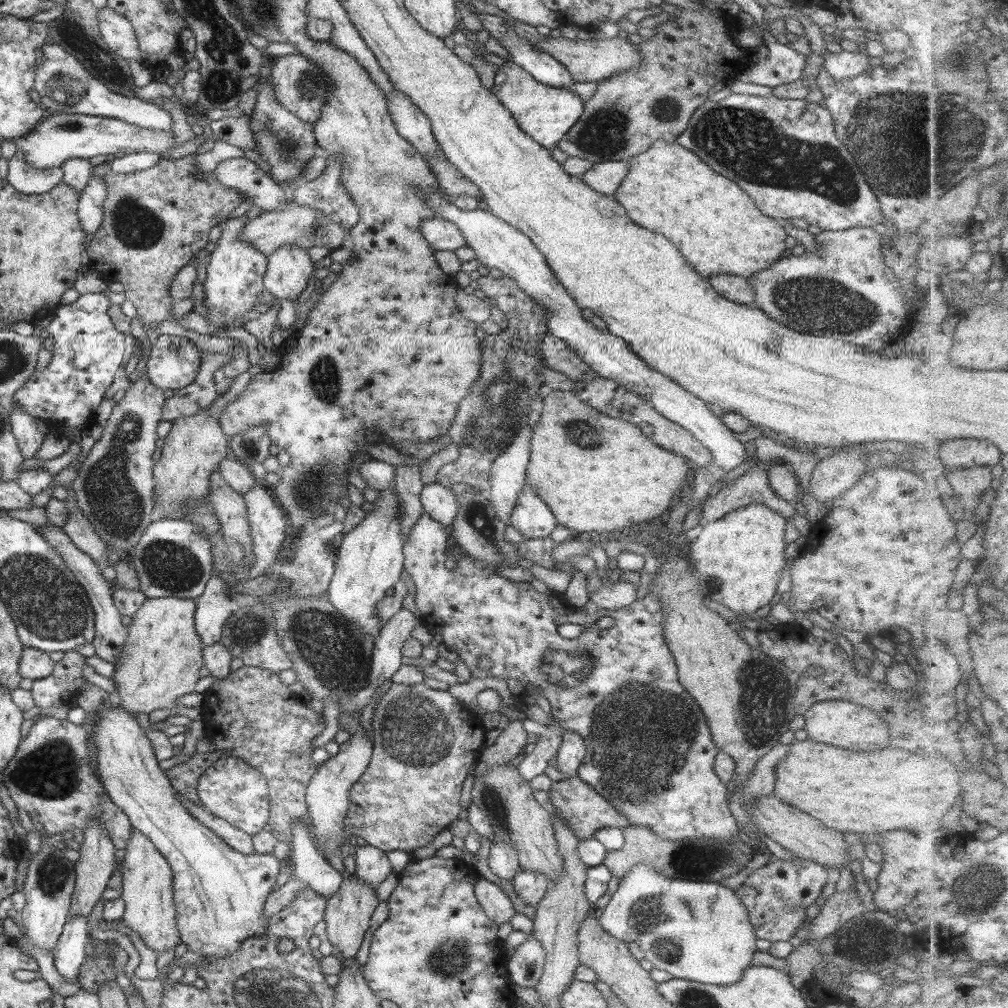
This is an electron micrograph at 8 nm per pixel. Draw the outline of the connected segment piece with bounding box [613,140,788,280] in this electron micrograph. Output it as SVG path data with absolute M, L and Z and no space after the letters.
M658 140L644 153L630 159L628 174L613 197L636 225L664 234L691 268L706 280L720 274L750 280L754 274L770 268L787 249L785 241L788 235L779 220L762 214L732 180L710 170L698 155L677 142Z

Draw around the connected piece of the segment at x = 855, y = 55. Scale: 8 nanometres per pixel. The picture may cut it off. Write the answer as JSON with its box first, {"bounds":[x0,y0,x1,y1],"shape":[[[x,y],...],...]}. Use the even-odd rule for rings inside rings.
{"bounds":[823,50,870,80],"shape":[[[842,50],[839,53],[829,53],[825,57],[823,68],[826,72],[836,78],[836,80],[844,80],[854,78],[862,74],[870,66],[870,57],[860,52],[849,52]]]}

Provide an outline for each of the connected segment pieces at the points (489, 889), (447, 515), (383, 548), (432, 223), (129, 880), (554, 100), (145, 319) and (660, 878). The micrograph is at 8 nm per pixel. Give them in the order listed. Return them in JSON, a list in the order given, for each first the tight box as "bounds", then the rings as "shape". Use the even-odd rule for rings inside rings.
[{"bounds":[474,878,516,925],"shape":[[[478,878],[474,884],[474,894],[486,916],[496,922],[496,925],[510,922],[516,910],[510,897],[498,885],[484,878]]]},{"bounds":[420,483,458,529],"shape":[[[437,483],[425,485],[420,502],[424,512],[429,514],[432,520],[440,522],[449,529],[458,513],[457,496],[450,489]]]},{"bounds":[326,486,405,639],"shape":[[[393,486],[380,491],[381,496],[372,502],[374,510],[366,512],[364,520],[344,535],[334,564],[334,576],[326,592],[332,606],[342,616],[374,639],[384,625],[376,617],[376,604],[386,597],[386,590],[399,581],[405,570],[402,564],[405,537],[400,528],[400,502],[393,492]]]},{"bounds":[421,217,467,251],"shape":[[[436,217],[425,219],[421,223],[421,232],[434,250],[456,251],[467,246],[465,237],[450,220]]]},{"bounds":[121,828,181,953],"shape":[[[134,828],[125,849],[124,864],[121,868],[121,897],[125,902],[125,911],[121,920],[128,928],[138,932],[146,946],[156,953],[172,950],[181,943],[180,930],[176,924],[178,910],[174,902],[174,872],[158,848]]]},{"bounds":[491,60,585,150],"shape":[[[506,60],[503,65],[497,67],[491,91],[516,119],[520,130],[531,136],[541,147],[549,150],[564,138],[584,112],[585,103],[571,88],[546,86],[534,80],[530,73],[514,61]]]},{"bounds":[86,155,244,341],"shape":[[[187,155],[179,159],[168,159],[161,158],[156,165],[152,165],[152,167],[147,168],[143,171],[134,171],[132,173],[116,173],[112,171],[112,167],[110,167],[109,160],[99,164],[94,167],[92,171],[92,176],[100,176],[100,178],[104,178],[104,182],[106,182],[106,188],[108,188],[108,195],[106,195],[106,199],[104,199],[103,203],[103,220],[99,228],[96,230],[91,242],[86,244],[86,257],[92,258],[94,260],[93,264],[108,264],[110,266],[110,272],[112,272],[112,282],[120,282],[122,286],[124,286],[125,299],[133,302],[134,306],[137,310],[137,316],[142,322],[143,329],[148,334],[148,338],[151,338],[153,341],[156,336],[156,328],[157,325],[163,320],[172,319],[171,308],[172,308],[172,294],[170,292],[170,284],[174,281],[175,274],[187,266],[190,260],[194,259],[194,253],[204,249],[208,243],[210,242],[209,234],[212,230],[213,226],[222,225],[223,222],[228,220],[228,215],[244,202],[244,196],[240,194],[240,192],[236,192],[236,190],[232,190],[232,188],[228,188],[228,186],[223,186],[222,182],[218,182],[218,178],[216,178],[216,174],[214,172],[203,173],[200,171],[196,164],[196,155]]]},{"bounds":[598,862,757,985],"shape":[[[638,862],[620,879],[609,903],[598,911],[600,926],[612,936],[630,943],[636,942],[653,965],[671,974],[674,979],[702,984],[728,985],[740,981],[752,966],[757,936],[744,903],[732,889],[720,883],[684,882],[660,874],[652,866]]]}]

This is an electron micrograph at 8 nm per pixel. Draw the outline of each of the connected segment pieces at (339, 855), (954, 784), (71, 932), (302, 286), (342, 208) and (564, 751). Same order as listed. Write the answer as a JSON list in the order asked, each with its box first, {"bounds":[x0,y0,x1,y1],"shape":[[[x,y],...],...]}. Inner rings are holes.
[{"bounds":[306,730,374,872],"shape":[[[363,730],[356,732],[347,742],[340,745],[340,752],[332,756],[326,763],[319,766],[319,770],[312,776],[306,787],[306,806],[311,817],[311,830],[315,834],[315,846],[323,859],[327,860],[338,872],[345,871],[342,860],[346,857],[342,850],[344,822],[350,808],[350,789],[358,779],[364,775],[372,754],[374,753],[374,738]]]},{"bounds":[774,740,964,832],"shape":[[[804,740],[804,742],[794,742],[790,744],[790,752],[788,756],[778,762],[776,766],[776,788],[774,788],[774,794],[778,798],[782,798],[786,804],[806,812],[806,814],[812,814],[814,818],[820,818],[826,826],[830,828],[836,828],[840,832],[888,832],[888,830],[898,830],[898,828],[908,828],[908,826],[916,826],[916,824],[928,824],[928,826],[920,826],[918,831],[920,832],[939,832],[943,828],[950,826],[953,819],[961,812],[960,806],[964,798],[964,788],[962,788],[962,772],[958,769],[953,762],[942,758],[942,756],[918,756],[918,754],[910,754],[906,750],[898,750],[898,748],[886,748],[886,750],[880,750],[880,752],[852,752],[852,750],[840,750],[836,746],[826,746],[826,744],[820,744],[820,742],[814,742],[814,740]]]},{"bounds":[52,915,88,982],"shape":[[[84,915],[69,917],[52,950],[55,970],[62,975],[64,981],[79,982],[78,973],[87,959],[87,922],[88,917]]]},{"bounds":[263,246,314,302],"shape":[[[282,246],[267,257],[267,272],[263,284],[265,290],[279,301],[296,302],[307,288],[314,271],[314,264],[306,249],[298,246]]]},{"bounds":[288,156,359,230],"shape":[[[338,156],[327,158],[324,172],[310,182],[303,182],[289,192],[288,199],[298,207],[315,208],[344,230],[359,222],[357,207],[348,190],[340,184],[342,164]]]},{"bounds":[556,731,587,777],"shape":[[[565,731],[561,736],[561,747],[557,751],[558,761],[556,769],[566,777],[577,775],[578,768],[582,765],[587,754],[584,740],[574,732]]]}]

